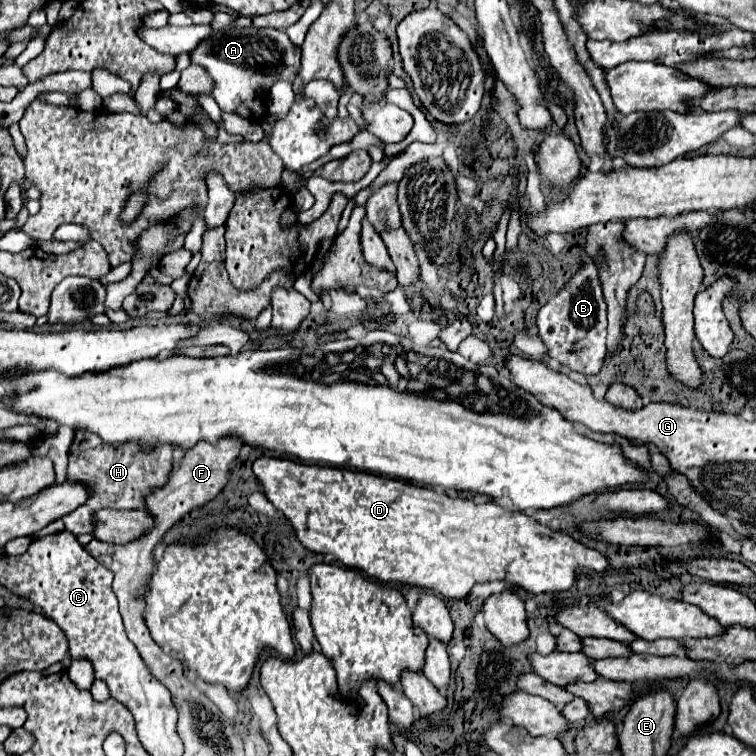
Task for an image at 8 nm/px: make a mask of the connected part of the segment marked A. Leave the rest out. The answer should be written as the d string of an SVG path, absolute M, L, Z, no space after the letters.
M228 25L202 39L196 49L190 51L190 61L208 71L210 79L214 81L210 93L220 109L236 111L240 101L248 97L258 99L260 93L268 93L276 81L284 79L292 83L300 71L300 47L296 47L280 29Z

